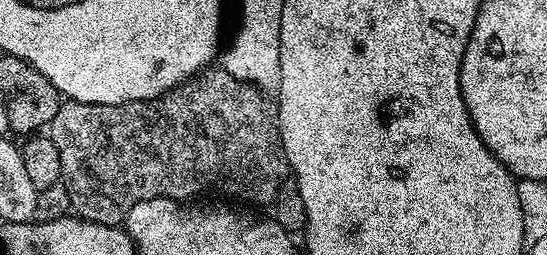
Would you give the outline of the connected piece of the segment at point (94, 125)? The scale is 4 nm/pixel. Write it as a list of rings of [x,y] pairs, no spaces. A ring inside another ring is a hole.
[[[218,65],[207,67],[193,79],[187,79],[185,83],[178,84],[155,99],[141,99],[135,103],[81,103],[75,99],[63,102],[58,108],[56,117],[52,117],[48,134],[52,141],[56,141],[56,150],[60,152],[60,169],[62,170],[60,182],[68,193],[69,210],[79,219],[87,219],[109,227],[119,226],[125,220],[128,209],[132,209],[132,205],[140,205],[140,201],[152,201],[153,199],[190,201],[193,200],[193,195],[198,195],[201,191],[210,191],[214,186],[218,186],[222,191],[227,191],[230,195],[251,199],[254,203],[269,204],[276,197],[280,185],[287,182],[288,179],[288,164],[280,137],[278,109],[275,100],[263,95],[251,83],[245,83],[232,77],[232,73],[222,70]]]

